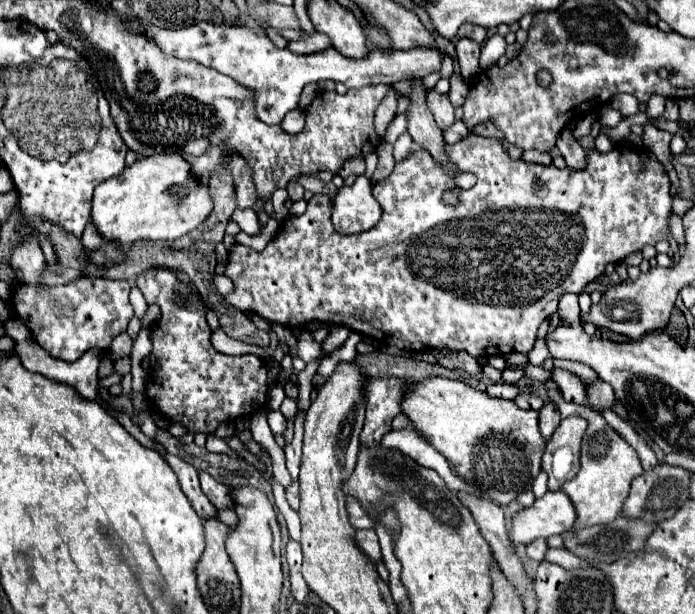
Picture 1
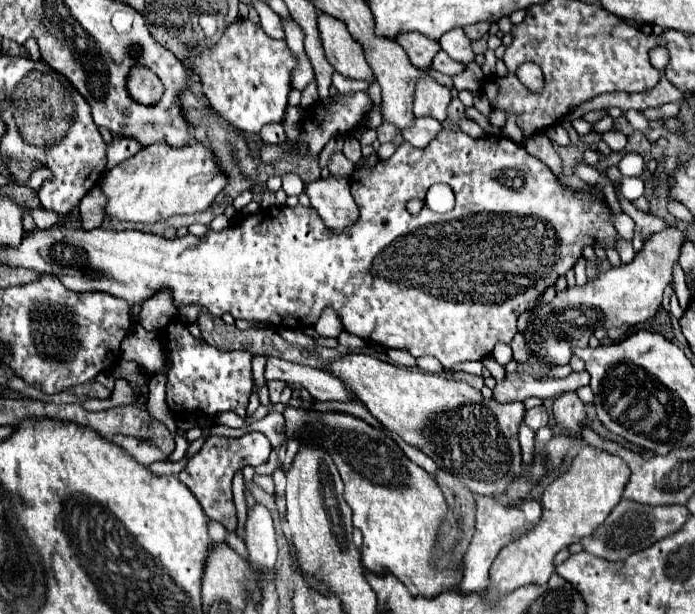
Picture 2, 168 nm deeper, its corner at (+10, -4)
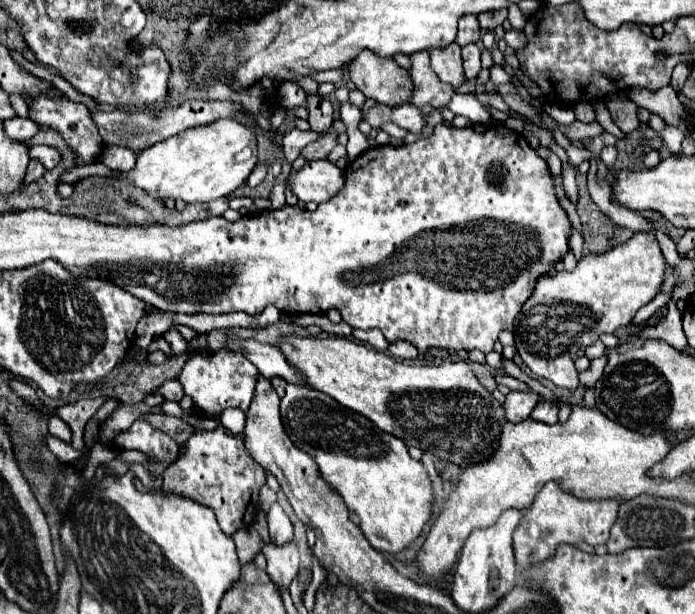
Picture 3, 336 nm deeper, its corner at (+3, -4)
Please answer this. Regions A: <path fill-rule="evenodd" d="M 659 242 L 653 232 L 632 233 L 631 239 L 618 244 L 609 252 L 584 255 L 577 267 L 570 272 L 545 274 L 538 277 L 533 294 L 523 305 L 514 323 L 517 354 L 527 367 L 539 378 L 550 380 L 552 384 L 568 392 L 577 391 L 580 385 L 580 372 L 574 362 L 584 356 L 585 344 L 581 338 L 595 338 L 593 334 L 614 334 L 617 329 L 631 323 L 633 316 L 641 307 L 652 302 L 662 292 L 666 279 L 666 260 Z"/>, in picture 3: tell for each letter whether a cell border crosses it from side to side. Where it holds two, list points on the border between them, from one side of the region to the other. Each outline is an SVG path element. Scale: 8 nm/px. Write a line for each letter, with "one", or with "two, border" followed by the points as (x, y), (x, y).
A: one

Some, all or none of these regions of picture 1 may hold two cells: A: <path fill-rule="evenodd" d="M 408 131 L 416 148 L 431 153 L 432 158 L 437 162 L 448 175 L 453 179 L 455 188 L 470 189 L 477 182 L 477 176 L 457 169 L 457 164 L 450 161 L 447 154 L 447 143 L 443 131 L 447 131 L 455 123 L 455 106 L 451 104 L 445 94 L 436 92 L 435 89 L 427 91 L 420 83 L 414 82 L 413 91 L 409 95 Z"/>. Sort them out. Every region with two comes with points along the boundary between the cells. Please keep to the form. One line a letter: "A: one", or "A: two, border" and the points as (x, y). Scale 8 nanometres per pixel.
A: two, border (427, 91), (425, 106), (432, 119), (443, 130)

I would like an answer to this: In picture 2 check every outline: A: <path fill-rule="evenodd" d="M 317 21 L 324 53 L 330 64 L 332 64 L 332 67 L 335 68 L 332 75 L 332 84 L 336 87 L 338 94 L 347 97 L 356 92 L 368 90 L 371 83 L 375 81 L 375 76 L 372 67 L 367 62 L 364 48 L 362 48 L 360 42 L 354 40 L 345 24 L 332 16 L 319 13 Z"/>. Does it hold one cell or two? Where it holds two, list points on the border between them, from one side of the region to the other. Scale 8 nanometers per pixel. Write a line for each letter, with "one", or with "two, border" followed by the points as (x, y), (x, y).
A: two, border (334, 71), (338, 71), (346, 77), (362, 79), (370, 83)

